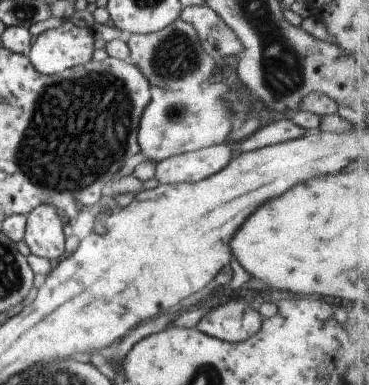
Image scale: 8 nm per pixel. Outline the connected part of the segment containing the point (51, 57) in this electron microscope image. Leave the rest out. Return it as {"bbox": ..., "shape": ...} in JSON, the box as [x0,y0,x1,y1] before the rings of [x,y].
{"bbox":[28,20,95,74],"shape":[[[61,20],[58,27],[44,30],[30,47],[28,59],[43,74],[55,74],[93,59],[95,39],[91,27]]]}

